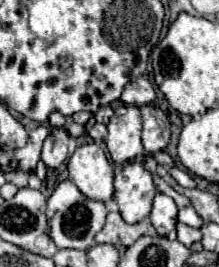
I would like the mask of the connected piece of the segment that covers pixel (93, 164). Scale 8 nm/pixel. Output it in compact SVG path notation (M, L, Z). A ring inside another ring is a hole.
M80 145L68 161L68 171L76 187L88 199L102 203L114 199L114 169L100 145Z

